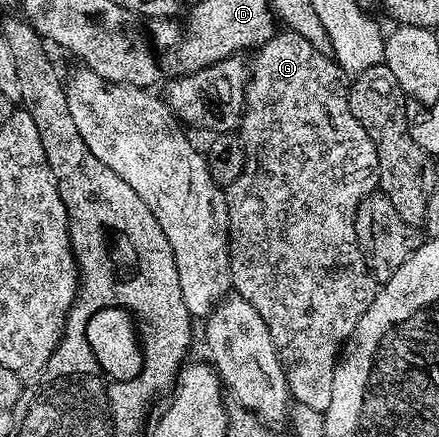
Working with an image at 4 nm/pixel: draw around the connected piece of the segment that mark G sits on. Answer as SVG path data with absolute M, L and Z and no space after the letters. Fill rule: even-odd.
M290 29L275 32L264 45L257 47L255 54L258 55L255 56L254 62L252 58L252 65L249 67L246 78L246 105L242 111L240 123L240 137L246 153L246 163L240 176L229 183L230 190L228 188L225 191L230 235L232 290L244 300L248 300L248 304L252 304L256 312L260 312L260 320L268 324L272 344L278 350L278 359L282 361L282 367L286 373L286 383L290 389L291 399L300 404L308 404L308 408L313 410L324 412L332 400L334 367L338 365L340 355L346 342L352 336L360 316L364 316L368 304L372 304L376 293L374 277L370 275L370 269L366 267L366 261L358 247L354 217L360 200L364 200L364 196L375 193L378 186L378 157L368 132L364 132L360 120L352 116L347 79L344 77L342 67L334 61L331 55L318 52L316 48L312 48L312 44L304 36L294 34Z

